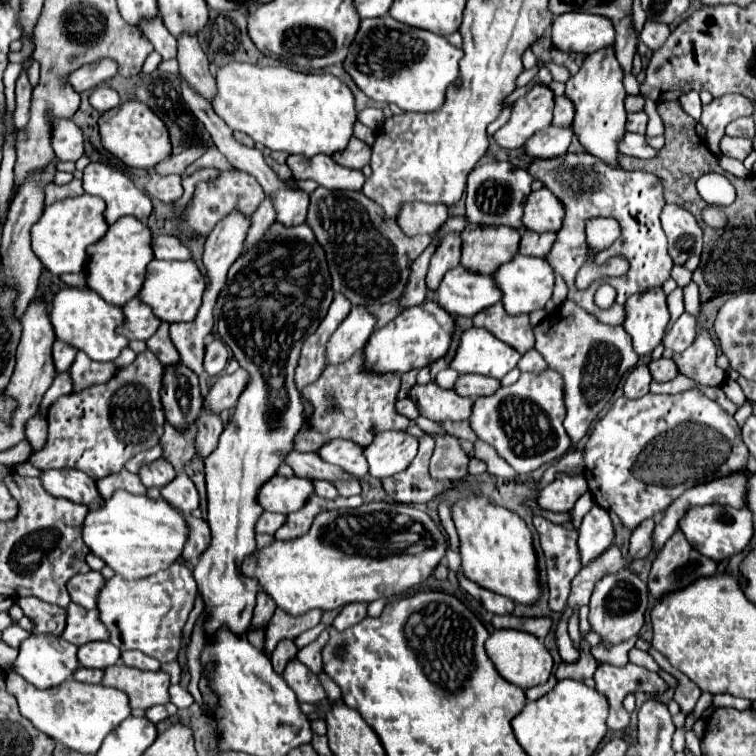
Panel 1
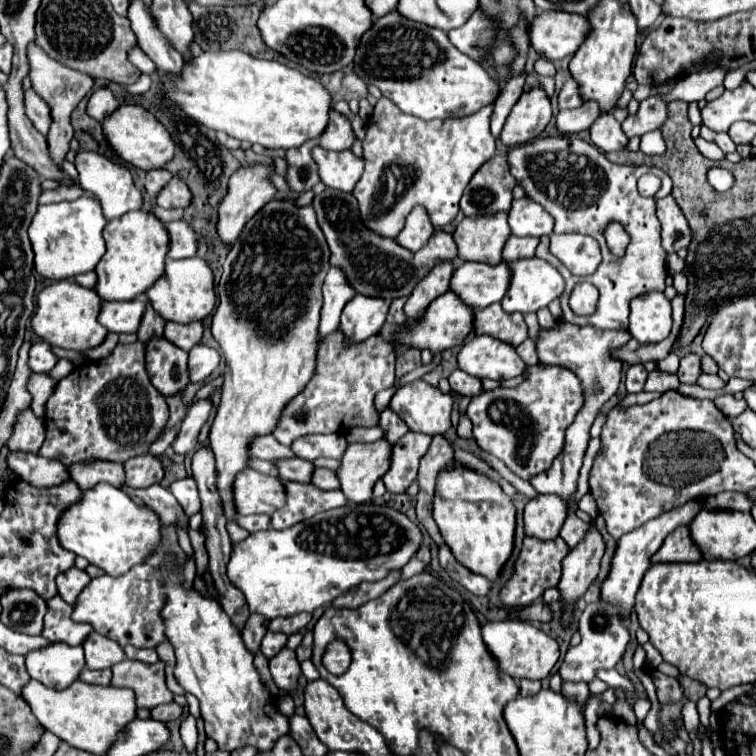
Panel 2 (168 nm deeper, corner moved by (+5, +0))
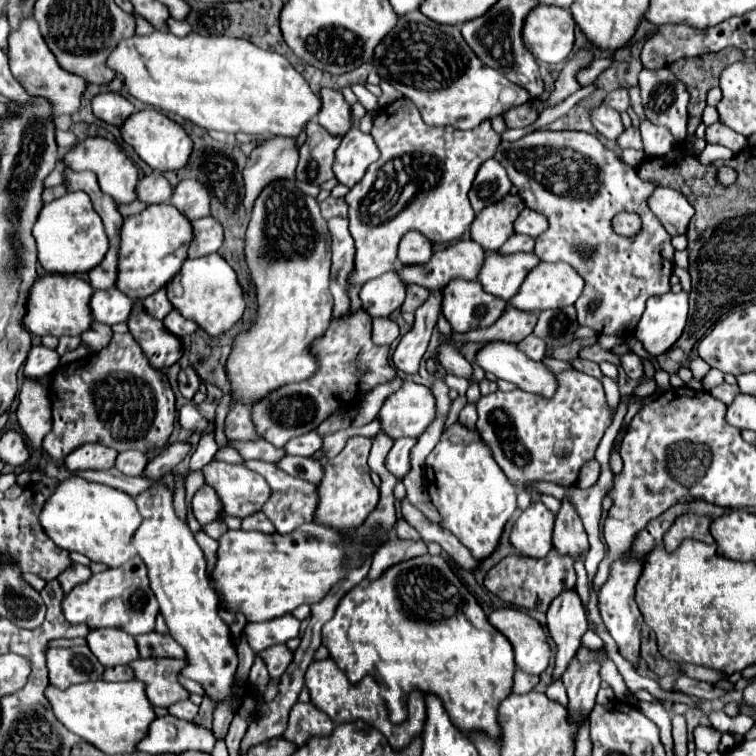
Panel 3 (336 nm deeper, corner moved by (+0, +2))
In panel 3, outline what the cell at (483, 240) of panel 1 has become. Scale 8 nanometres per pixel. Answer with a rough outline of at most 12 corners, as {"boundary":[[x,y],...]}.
{"boundary":[[506,195],[472,221],[472,241],[496,253],[524,201]]}

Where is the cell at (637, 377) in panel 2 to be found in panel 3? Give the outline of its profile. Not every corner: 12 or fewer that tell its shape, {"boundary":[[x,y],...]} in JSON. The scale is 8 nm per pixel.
{"boundary":[[634,353],[622,357],[622,367],[630,379],[644,377],[642,361]]}

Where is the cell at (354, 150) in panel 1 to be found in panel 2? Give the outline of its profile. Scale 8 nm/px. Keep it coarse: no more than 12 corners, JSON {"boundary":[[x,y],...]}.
{"boundary":[[331,109],[319,145],[331,151],[351,149],[351,121]]}

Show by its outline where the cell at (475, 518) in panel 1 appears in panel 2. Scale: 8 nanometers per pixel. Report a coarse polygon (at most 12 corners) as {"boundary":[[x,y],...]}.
{"boundary":[[441,469],[433,519],[461,565],[499,577],[515,505],[497,481]]}

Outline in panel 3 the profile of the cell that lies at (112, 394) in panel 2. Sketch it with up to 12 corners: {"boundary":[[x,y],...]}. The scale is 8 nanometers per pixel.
{"boundary":[[130,333],[52,373],[56,461],[162,449],[168,377]]}

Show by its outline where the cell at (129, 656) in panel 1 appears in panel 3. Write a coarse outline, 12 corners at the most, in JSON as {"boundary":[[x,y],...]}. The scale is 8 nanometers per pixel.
{"boundary":[[168,635],[136,637],[140,657],[182,659],[184,649]]}

